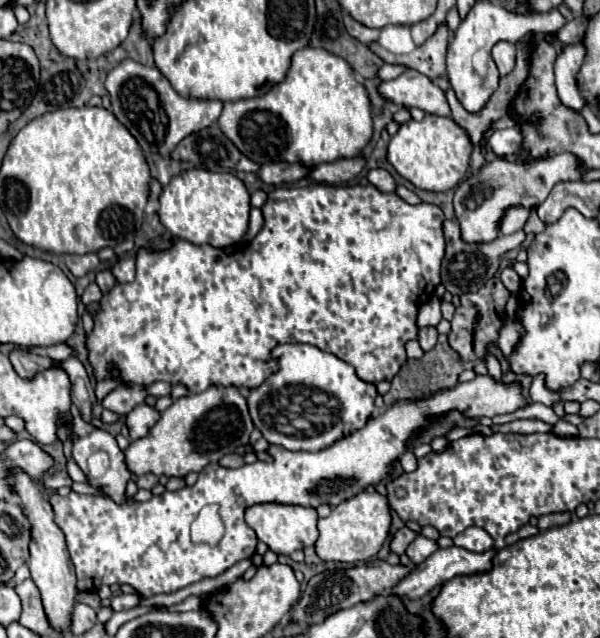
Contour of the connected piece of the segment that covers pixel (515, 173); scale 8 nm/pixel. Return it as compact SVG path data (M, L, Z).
M568 152L546 160L536 160L532 164L506 162L502 158L484 164L480 172L470 174L470 178L466 178L454 192L454 212L460 224L462 240L468 244L482 244L494 240L498 236L498 224L506 208L510 206L532 208L546 200L554 184L562 180L578 180L582 172L584 168Z

